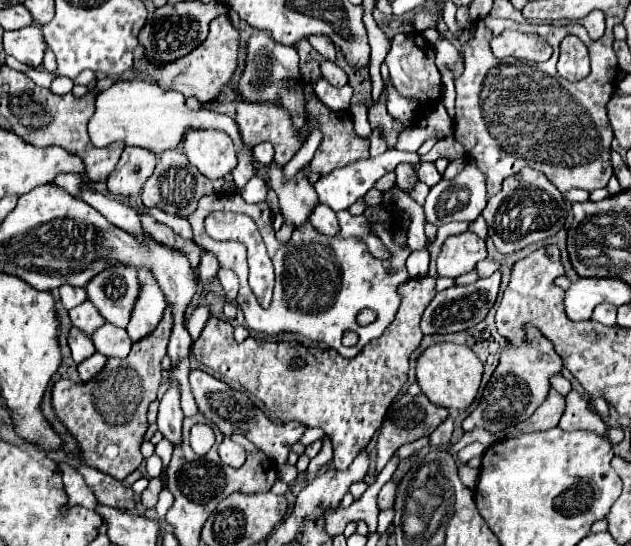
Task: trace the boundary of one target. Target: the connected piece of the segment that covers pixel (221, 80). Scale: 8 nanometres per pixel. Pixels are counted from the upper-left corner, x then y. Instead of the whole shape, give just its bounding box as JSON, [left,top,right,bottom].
[135,16,239,100]

